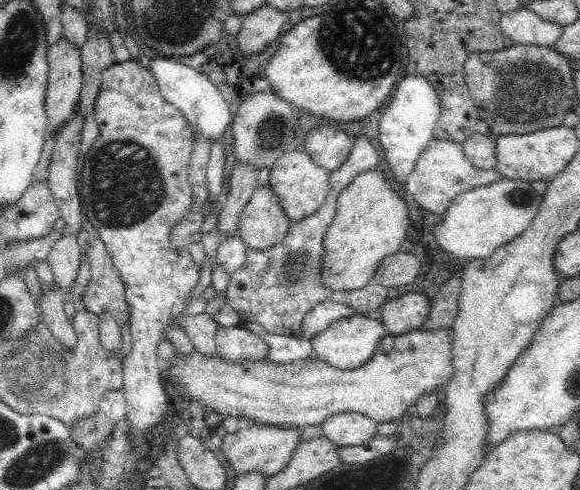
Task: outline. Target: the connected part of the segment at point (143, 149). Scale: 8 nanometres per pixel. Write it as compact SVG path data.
M134 58L126 61L115 61L103 71L101 88L94 102L93 113L96 121L99 123L100 131L92 147L89 149L88 155L85 156L85 160L80 164L79 191L80 198L83 199L83 212L85 212L86 220L91 222L97 237L104 242L105 248L112 258L116 269L119 271L121 280L125 285L124 293L129 307L126 327L130 332L132 349L126 352L122 361L122 376L124 381L122 390L127 400L128 412L125 419L126 425L130 428L132 440L134 440L136 449L138 449L140 443L143 441L143 434L148 433L151 427L155 427L155 425L159 424L159 421L165 418L167 410L169 409L167 394L165 394L163 384L161 384L163 364L160 358L157 357L157 348L159 348L159 343L163 339L165 330L173 327L172 320L175 317L183 315L183 312L189 311L190 299L192 298L191 290L199 284L199 277L201 276L199 263L195 262L195 258L189 253L189 249L187 249L187 247L184 249L175 249L175 247L173 247L173 241L171 241L171 230L173 230L175 224L179 224L179 220L183 220L183 218L191 212L191 208L193 208L193 198L195 198L195 195L193 195L193 187L191 187L189 181L189 165L195 132L193 127L191 127L191 123L185 119L183 111L179 110L179 108L165 99L152 70L149 67L142 66L141 63Z

